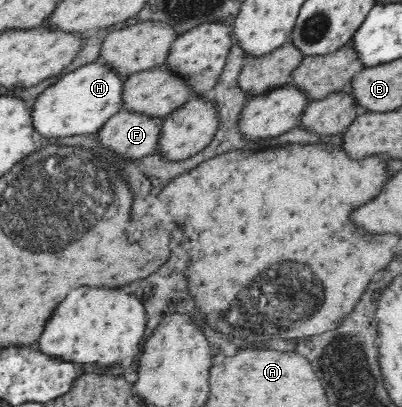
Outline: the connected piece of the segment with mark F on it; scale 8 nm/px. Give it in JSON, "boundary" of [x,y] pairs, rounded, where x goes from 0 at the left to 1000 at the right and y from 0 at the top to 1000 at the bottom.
{"boundary":[[[308,268],[261,297],[239,332],[256,359],[266,359],[281,373],[299,371],[303,386],[356,388],[356,383],[386,373],[393,364],[405,295],[405,287],[371,285],[333,270]]]}

